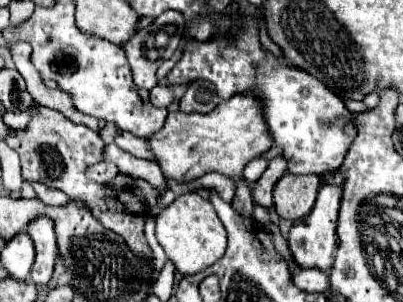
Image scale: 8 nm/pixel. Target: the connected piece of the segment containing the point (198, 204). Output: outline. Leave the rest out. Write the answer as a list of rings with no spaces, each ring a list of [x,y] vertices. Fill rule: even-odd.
[[[197,193],[179,195],[161,215],[157,217],[157,241],[165,249],[167,257],[175,263],[177,271],[183,275],[195,275],[213,265],[227,247],[227,233],[217,213],[213,211],[211,201],[203,199]]]

